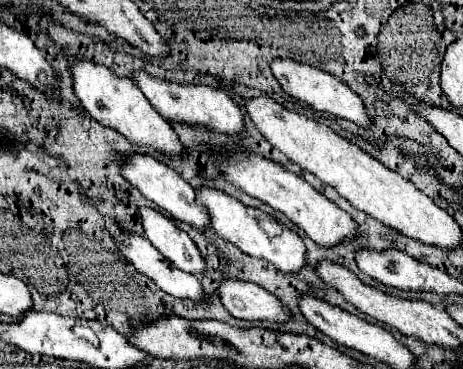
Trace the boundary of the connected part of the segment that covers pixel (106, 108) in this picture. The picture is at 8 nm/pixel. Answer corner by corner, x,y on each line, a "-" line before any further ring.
69,56
71,74
73,74
73,86
75,94
79,96
83,108
103,126
109,126
117,132
121,132
127,140
139,146
151,146
157,152
165,156
181,156
185,154
185,146
181,144
177,132
171,128
171,124
151,106
151,102
145,98
145,94
137,88
137,84
129,78
115,76
107,66
95,64
95,62
79,62
77,58

